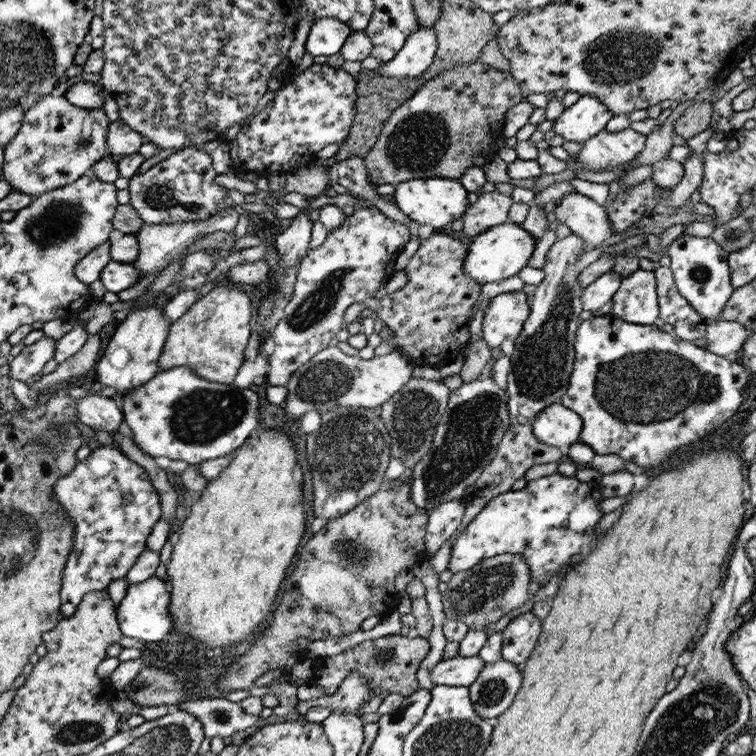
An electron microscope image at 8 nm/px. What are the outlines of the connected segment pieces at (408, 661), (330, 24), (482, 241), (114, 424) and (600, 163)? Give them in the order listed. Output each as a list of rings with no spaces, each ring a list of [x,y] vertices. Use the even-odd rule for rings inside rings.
[[[392,634],[391,636],[382,636],[376,639],[364,640],[361,644],[354,648],[344,651],[340,654],[326,657],[326,666],[322,666],[322,670],[318,674],[320,676],[320,684],[324,688],[325,695],[333,696],[348,679],[348,674],[352,674],[352,670],[360,672],[361,678],[371,691],[371,696],[384,696],[386,699],[390,694],[396,694],[400,697],[411,696],[415,691],[419,690],[419,683],[416,677],[418,666],[422,664],[422,660],[428,656],[430,652],[430,643],[424,637],[402,636],[401,634]]]
[[[320,17],[313,22],[305,51],[312,56],[332,56],[341,52],[346,38],[352,34],[353,28],[336,17]]]
[[[507,222],[492,226],[482,234],[472,237],[464,260],[464,273],[476,283],[482,284],[510,278],[518,274],[522,268],[526,268],[536,244],[536,239],[522,228],[521,224]]]
[[[88,390],[88,395],[76,400],[76,408],[77,417],[86,426],[102,432],[118,432],[124,420],[124,413],[112,398],[96,394],[93,390]]]
[[[632,128],[616,133],[602,130],[584,143],[574,161],[593,172],[602,171],[605,165],[616,166],[615,168],[628,166],[645,148],[646,140],[647,136],[635,132]]]

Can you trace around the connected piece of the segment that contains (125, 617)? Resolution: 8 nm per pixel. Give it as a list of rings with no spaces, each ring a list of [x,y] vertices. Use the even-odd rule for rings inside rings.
[[[154,576],[145,582],[130,585],[122,603],[118,605],[119,628],[123,636],[143,640],[144,642],[160,642],[174,632],[175,618],[171,616],[170,586]]]

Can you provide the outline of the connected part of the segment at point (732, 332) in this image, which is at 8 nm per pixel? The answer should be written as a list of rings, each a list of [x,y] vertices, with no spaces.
[[[728,320],[709,322],[705,332],[708,343],[705,350],[727,358],[734,357],[741,351],[751,333],[740,322]]]

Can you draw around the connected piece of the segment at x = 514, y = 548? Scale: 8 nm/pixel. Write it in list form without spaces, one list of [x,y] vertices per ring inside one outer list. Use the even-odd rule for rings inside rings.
[[[558,471],[536,480],[528,481],[524,488],[509,491],[489,500],[482,511],[457,536],[449,559],[452,573],[468,571],[488,558],[502,554],[520,554],[530,566],[532,581],[547,585],[549,579],[562,569],[566,573],[580,563],[604,539],[604,532],[597,532],[596,525],[604,515],[600,503],[604,500],[598,482],[581,482],[575,476],[564,476]]]

